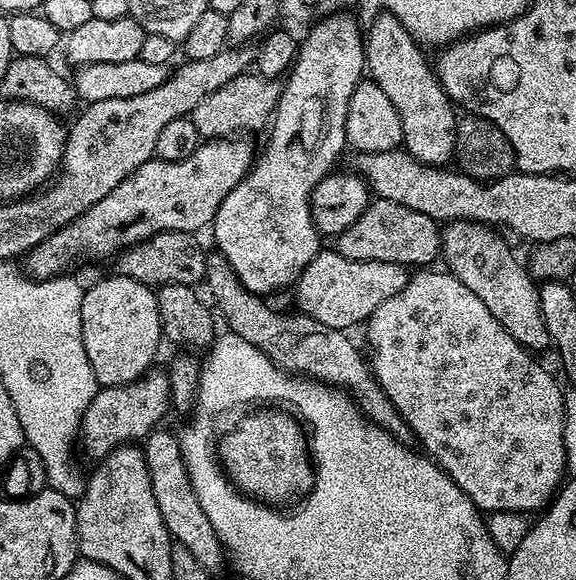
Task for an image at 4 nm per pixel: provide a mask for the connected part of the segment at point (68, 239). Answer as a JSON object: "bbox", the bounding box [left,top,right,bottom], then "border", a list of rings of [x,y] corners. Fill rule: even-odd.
{"bbox":[27,137,254,279],"border":[[[244,137],[209,139],[201,142],[190,157],[182,161],[150,158],[122,185],[118,185],[102,201],[90,205],[74,221],[58,229],[46,241],[28,252],[27,274],[33,279],[54,279],[63,276],[75,263],[83,259],[108,259],[136,243],[144,243],[163,231],[191,231],[200,233],[218,213],[226,193],[242,181],[254,166],[252,147]]]}

